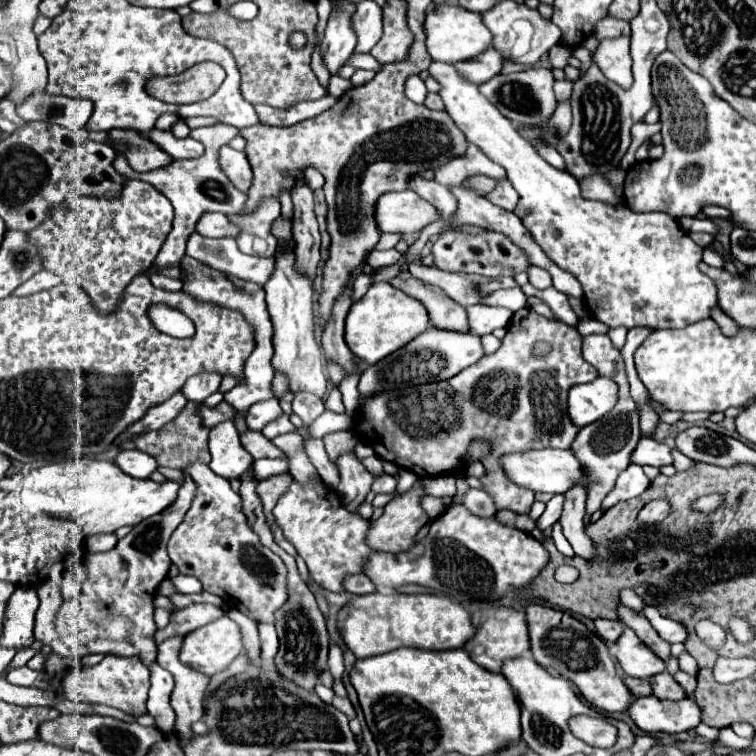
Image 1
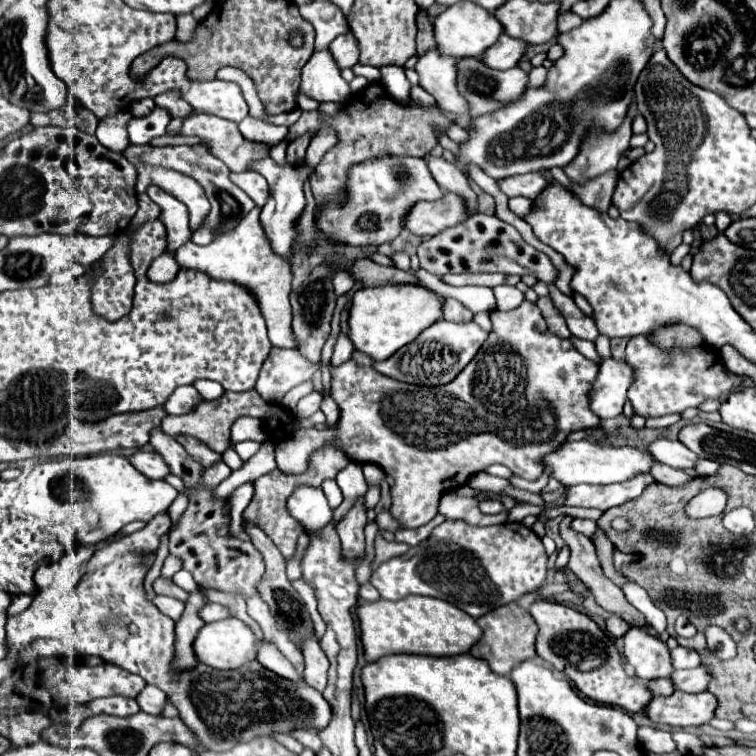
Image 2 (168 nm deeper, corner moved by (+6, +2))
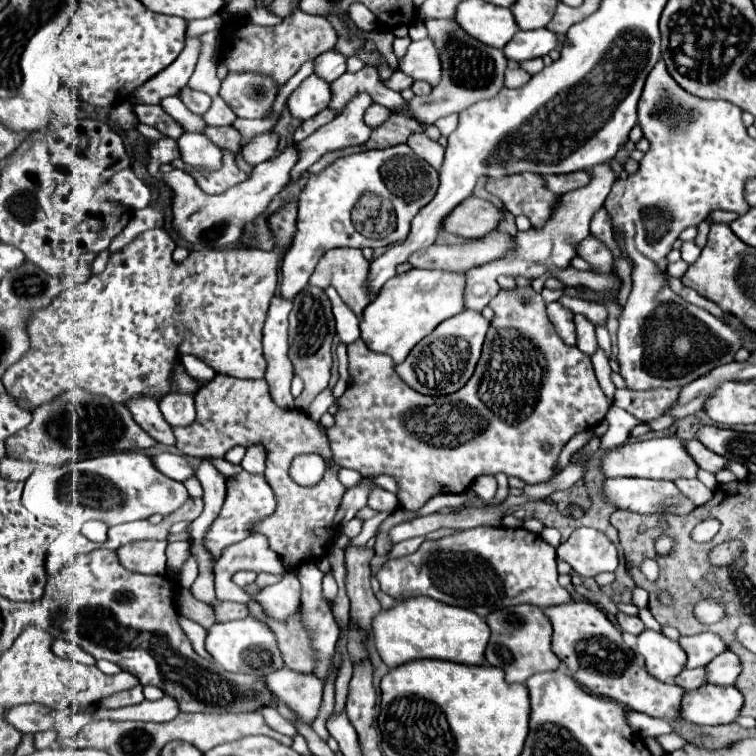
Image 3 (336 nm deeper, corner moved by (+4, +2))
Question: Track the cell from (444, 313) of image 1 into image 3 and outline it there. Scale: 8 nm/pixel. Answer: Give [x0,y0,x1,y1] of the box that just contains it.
[310,247,372,319]

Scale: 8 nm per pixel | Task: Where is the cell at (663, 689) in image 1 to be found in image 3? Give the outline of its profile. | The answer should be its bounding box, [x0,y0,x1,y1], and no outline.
[708,649,742,685]

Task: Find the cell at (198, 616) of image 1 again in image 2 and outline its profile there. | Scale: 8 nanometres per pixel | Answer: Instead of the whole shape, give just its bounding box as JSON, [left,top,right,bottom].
[200,601,230,623]

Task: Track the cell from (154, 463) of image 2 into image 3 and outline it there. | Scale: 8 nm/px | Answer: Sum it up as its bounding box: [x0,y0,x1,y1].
[154,453,194,481]

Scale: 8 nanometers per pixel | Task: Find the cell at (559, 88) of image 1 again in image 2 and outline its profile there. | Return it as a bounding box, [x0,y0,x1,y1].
[528,67,548,87]

